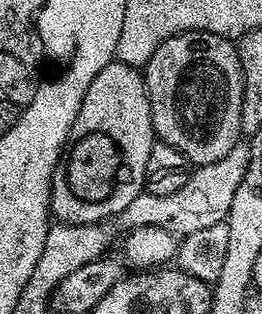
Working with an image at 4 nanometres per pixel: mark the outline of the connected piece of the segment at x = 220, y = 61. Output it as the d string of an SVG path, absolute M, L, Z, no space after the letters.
M181 32L168 38L152 54L144 69L146 89L152 110L154 135L159 141L184 154L191 165L217 162L243 139L240 126L242 109L242 67L233 39L211 32Z

